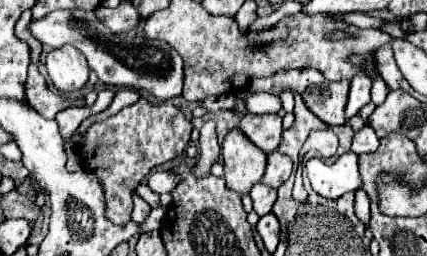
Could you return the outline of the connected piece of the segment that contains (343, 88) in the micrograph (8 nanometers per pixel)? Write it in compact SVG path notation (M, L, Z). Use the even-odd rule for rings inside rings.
M289 69L289 71L277 71L275 75L271 77L255 77L251 81L251 93L257 93L257 91L267 91L267 93L277 93L285 87L291 87L293 91L299 89L301 97L307 101L307 107L323 121L327 123L329 127L333 125L345 125L347 119L345 119L345 105L347 105L347 93L349 93L349 81L347 79L341 79L337 83L327 83L327 79L315 71L315 69Z

